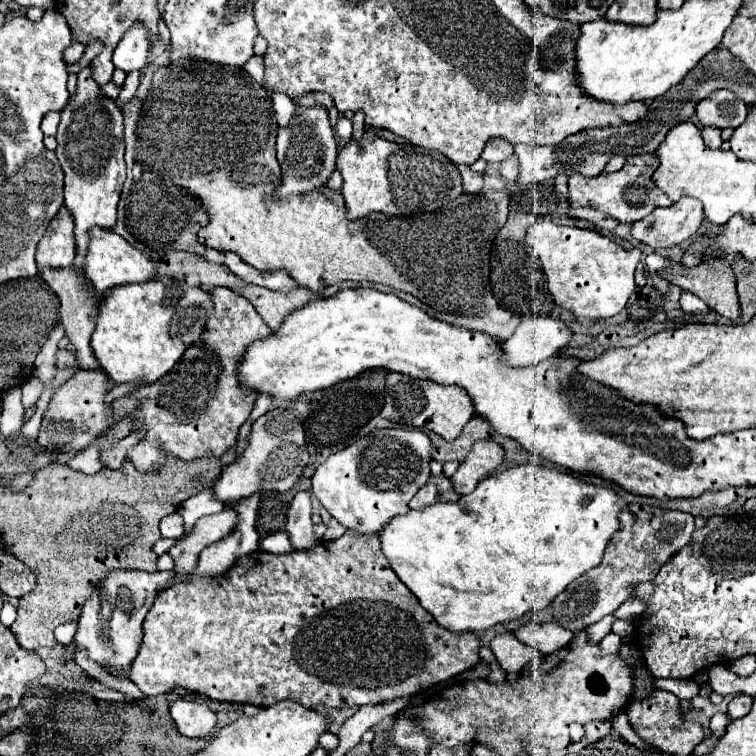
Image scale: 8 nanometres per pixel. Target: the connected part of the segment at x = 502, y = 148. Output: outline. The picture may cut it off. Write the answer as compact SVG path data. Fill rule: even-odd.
M493 139L481 153L481 159L487 163L501 163L513 155L513 145L505 143L505 139Z

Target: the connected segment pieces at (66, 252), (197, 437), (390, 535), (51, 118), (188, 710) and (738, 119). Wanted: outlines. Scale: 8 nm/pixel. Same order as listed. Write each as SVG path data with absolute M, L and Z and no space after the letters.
M61 211L55 215L51 225L47 227L43 239L37 245L35 263L41 269L65 269L71 267L71 259L75 257L75 239L71 239L71 215Z
M215 287L211 301L213 313L207 317L199 341L187 347L183 357L163 379L129 393L129 397L139 401L131 421L131 433L143 431L145 437L127 451L125 461L141 473L157 473L167 457L193 461L225 455L235 445L239 427L253 411L257 395L241 387L237 365L247 347L257 339L269 337L271 329L259 319L259 313L243 295L227 287Z
M525 463L513 469L507 469L503 473L495 473L485 477L483 481L477 483L475 491L469 495L463 495L459 499L459 503L435 503L429 505L421 511L409 511L407 515L399 515L395 517L391 523L387 523L387 527L381 531L381 549L385 553L385 557L391 563L391 569L395 571L395 575L409 587L409 591L419 599L419 603L433 615L433 619L443 625L449 631L469 631L469 633L477 633L477 631L487 631L493 625L499 623L507 623L513 619L519 619L523 613L527 611L541 611L545 607L551 605L551 601L577 577L581 577L585 571L597 567L603 559L603 551L607 547L607 541L611 539L611 535L619 529L619 511L621 511L621 501L617 497L617 493L613 489L607 487L599 487L593 483L585 483L569 473L561 473L559 469L547 469L543 465L537 463Z
M55 111L55 113L47 113L41 121L41 131L45 135L55 135L57 133L57 125L59 125L59 119L61 119L61 113Z
M177 699L171 703L169 713L179 733L187 737L207 737L217 723L215 711L211 711L207 705L199 705L187 699Z
M719 89L697 105L697 117L701 125L713 125L719 129L739 127L747 117L747 105L729 89Z

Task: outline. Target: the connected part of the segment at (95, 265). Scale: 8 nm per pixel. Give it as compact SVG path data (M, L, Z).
M101 227L91 231L89 251L87 251L85 259L87 259L85 275L99 295L105 295L109 289L117 287L117 285L123 285L123 283L151 281L157 273L157 267L155 267L155 263L151 261L149 255L145 255L143 251L129 245L121 235L117 235L113 231L103 231Z

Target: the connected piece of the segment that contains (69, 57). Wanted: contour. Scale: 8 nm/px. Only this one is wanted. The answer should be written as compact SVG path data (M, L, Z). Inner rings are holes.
M71 43L65 51L63 51L63 59L65 63L77 63L83 55L83 45L81 43Z

